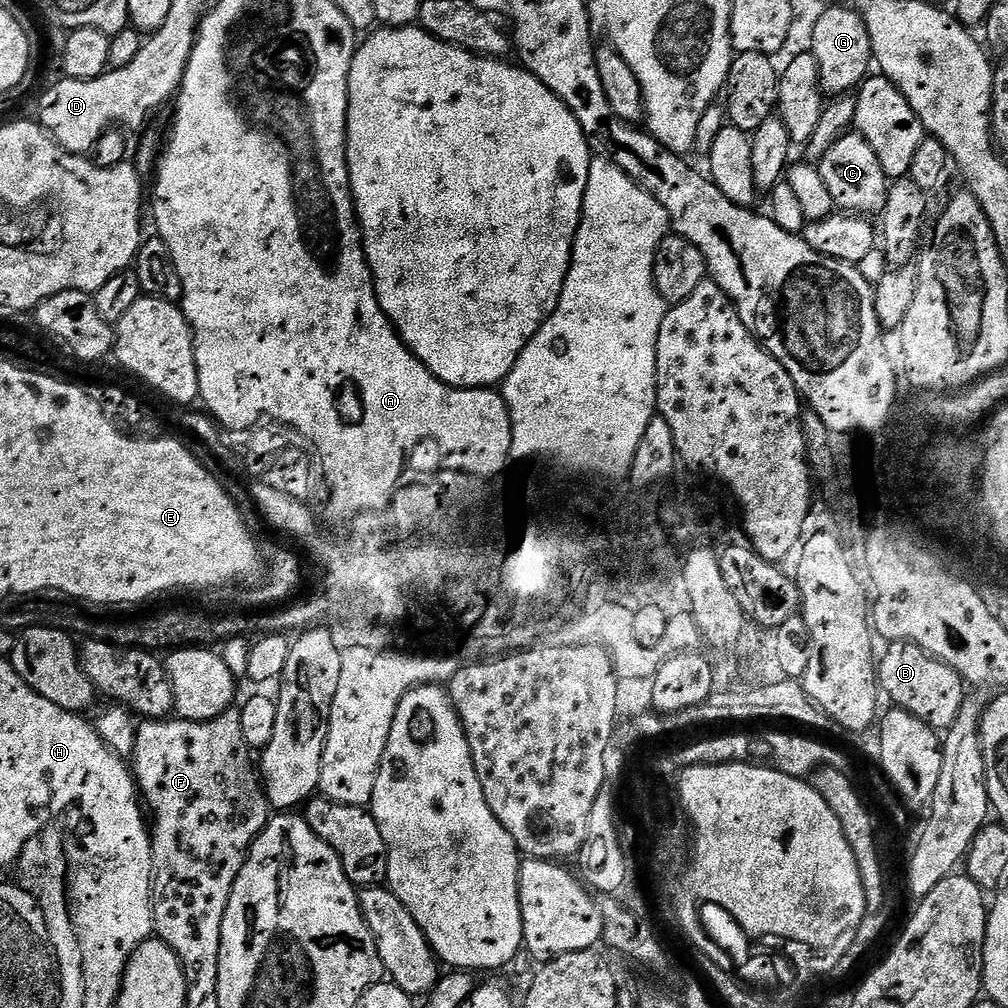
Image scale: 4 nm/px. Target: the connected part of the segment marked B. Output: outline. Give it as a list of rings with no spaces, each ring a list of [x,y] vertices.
[[[898,642],[889,643],[888,648],[878,660],[878,687],[885,697],[892,699],[895,707],[914,714],[922,722],[937,730],[947,730],[954,726],[954,718],[958,718],[958,710],[962,710],[962,702],[966,698],[966,682],[949,664],[942,662],[937,656],[931,656],[917,644]]]

